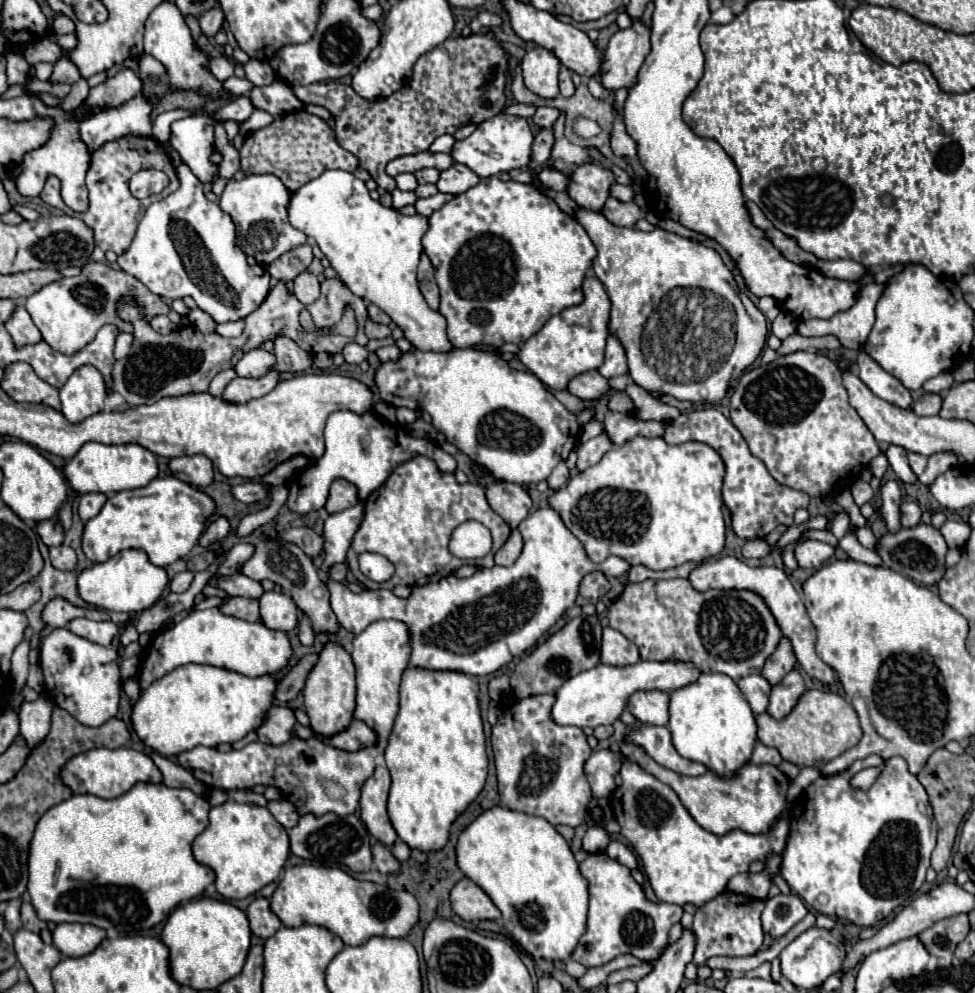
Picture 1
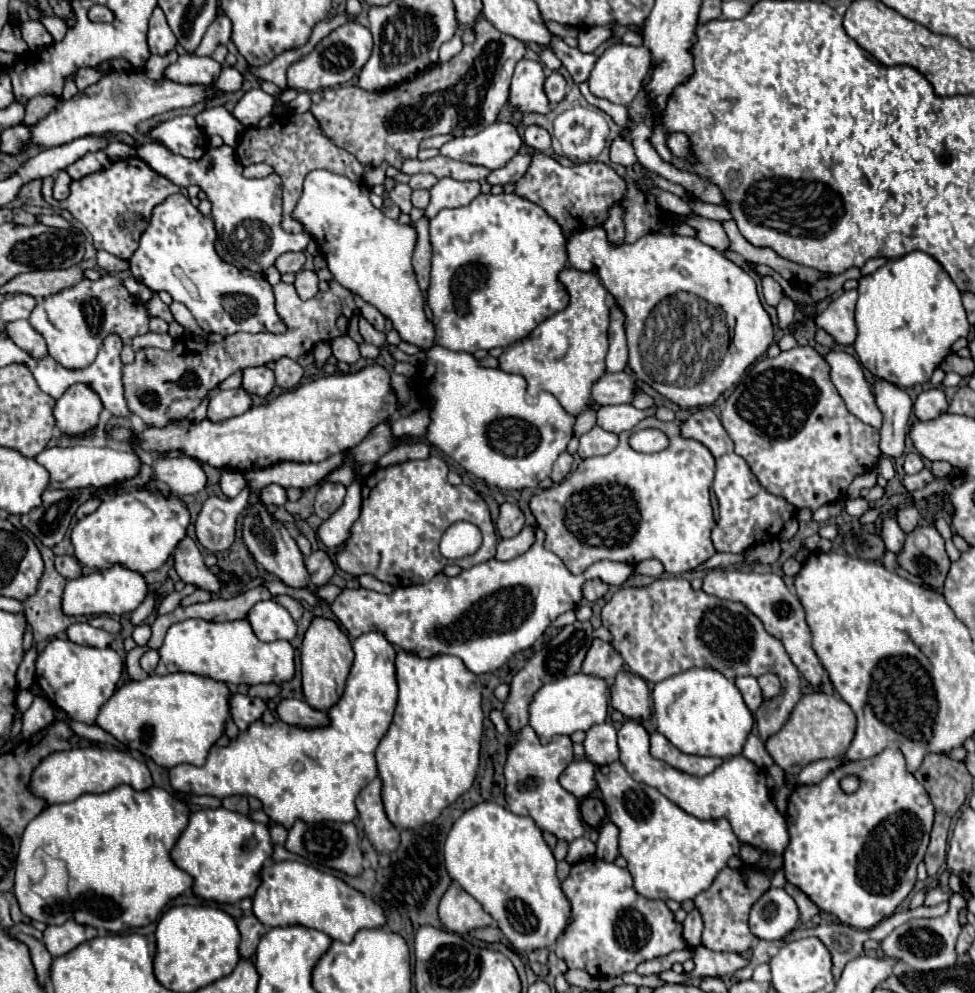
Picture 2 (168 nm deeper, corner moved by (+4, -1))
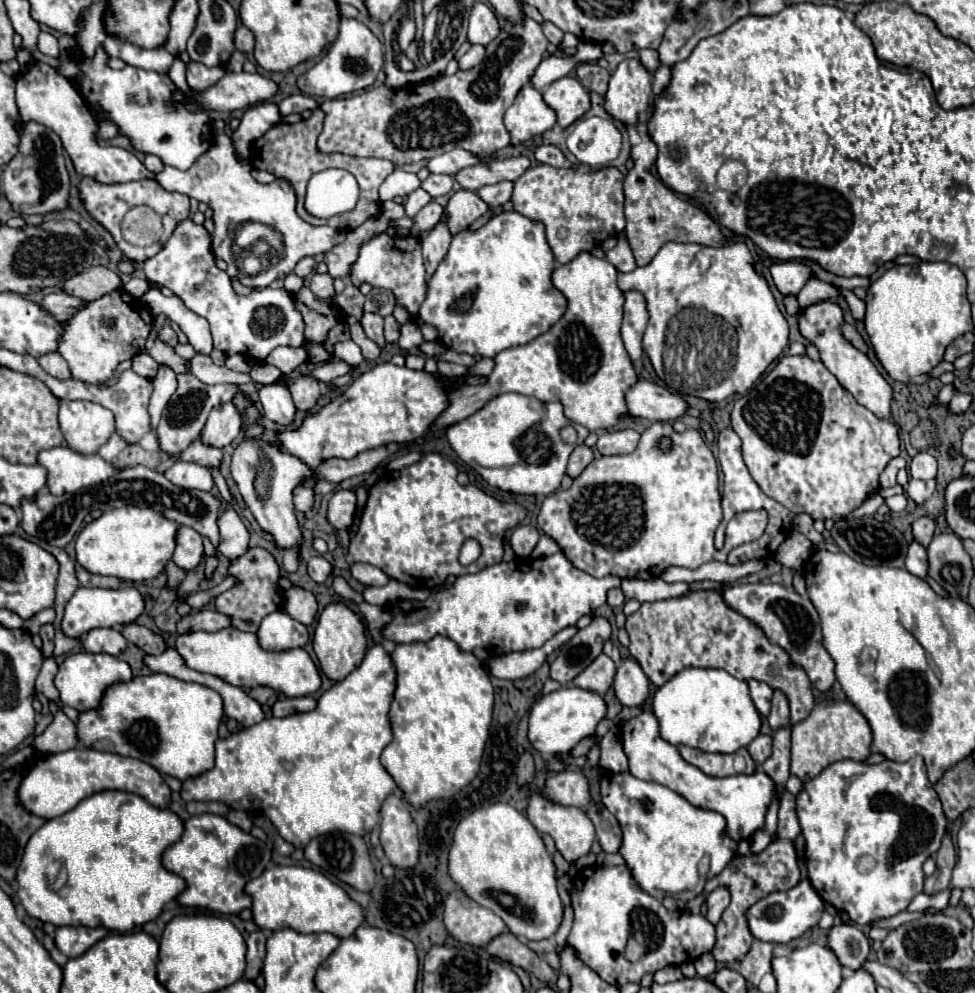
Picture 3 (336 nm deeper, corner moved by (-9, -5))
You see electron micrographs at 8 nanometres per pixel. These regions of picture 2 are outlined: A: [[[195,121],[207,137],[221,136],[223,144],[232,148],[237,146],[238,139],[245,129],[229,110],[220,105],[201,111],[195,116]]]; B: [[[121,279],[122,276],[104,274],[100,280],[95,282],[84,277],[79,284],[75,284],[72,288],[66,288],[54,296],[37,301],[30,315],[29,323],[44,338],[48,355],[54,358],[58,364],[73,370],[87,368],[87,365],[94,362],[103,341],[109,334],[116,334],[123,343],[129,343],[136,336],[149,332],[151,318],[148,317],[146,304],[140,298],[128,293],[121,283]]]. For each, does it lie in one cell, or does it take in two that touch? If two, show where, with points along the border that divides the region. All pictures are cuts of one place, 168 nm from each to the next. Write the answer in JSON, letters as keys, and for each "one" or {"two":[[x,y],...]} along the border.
{"A":"one","B":"one"}

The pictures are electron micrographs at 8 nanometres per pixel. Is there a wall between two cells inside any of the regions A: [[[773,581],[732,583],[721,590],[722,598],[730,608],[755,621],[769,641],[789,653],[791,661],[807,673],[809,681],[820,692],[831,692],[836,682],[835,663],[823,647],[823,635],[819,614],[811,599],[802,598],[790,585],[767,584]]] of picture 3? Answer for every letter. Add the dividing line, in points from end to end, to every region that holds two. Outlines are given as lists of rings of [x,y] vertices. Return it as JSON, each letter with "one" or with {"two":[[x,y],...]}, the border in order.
{"A":"one"}

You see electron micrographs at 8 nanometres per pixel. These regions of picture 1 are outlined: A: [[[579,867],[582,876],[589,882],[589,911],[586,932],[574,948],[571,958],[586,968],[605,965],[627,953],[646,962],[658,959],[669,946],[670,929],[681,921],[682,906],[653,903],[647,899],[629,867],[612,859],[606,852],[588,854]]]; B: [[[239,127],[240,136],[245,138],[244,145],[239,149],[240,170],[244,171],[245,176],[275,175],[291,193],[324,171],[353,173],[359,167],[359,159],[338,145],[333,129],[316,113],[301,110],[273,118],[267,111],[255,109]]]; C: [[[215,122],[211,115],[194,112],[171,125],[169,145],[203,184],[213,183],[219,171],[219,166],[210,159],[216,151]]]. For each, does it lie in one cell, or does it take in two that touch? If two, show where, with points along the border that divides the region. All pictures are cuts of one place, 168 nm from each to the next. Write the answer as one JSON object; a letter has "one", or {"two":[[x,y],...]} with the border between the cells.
{"A":"one","B":{"two":[[273,118],[268,124],[253,130],[244,137]]},"C":"one"}

